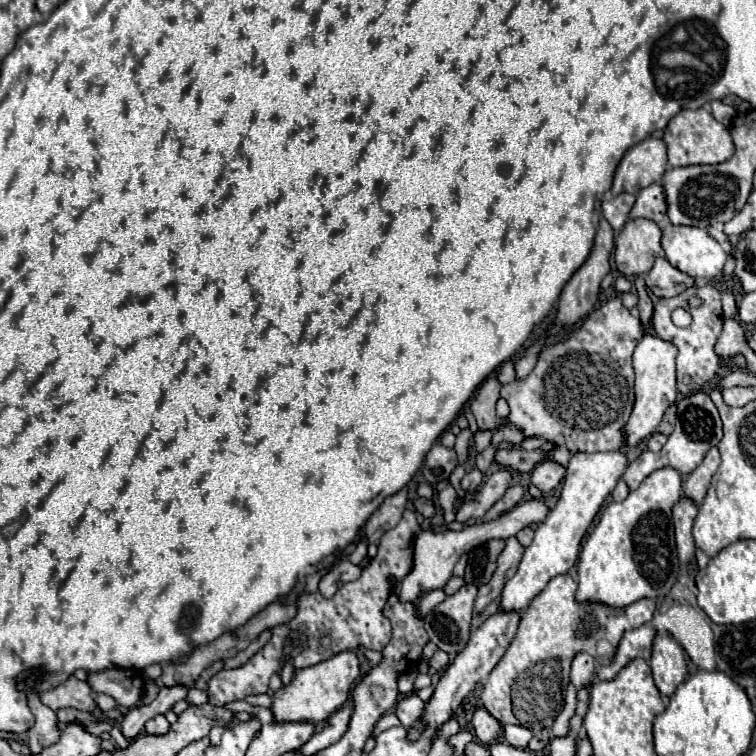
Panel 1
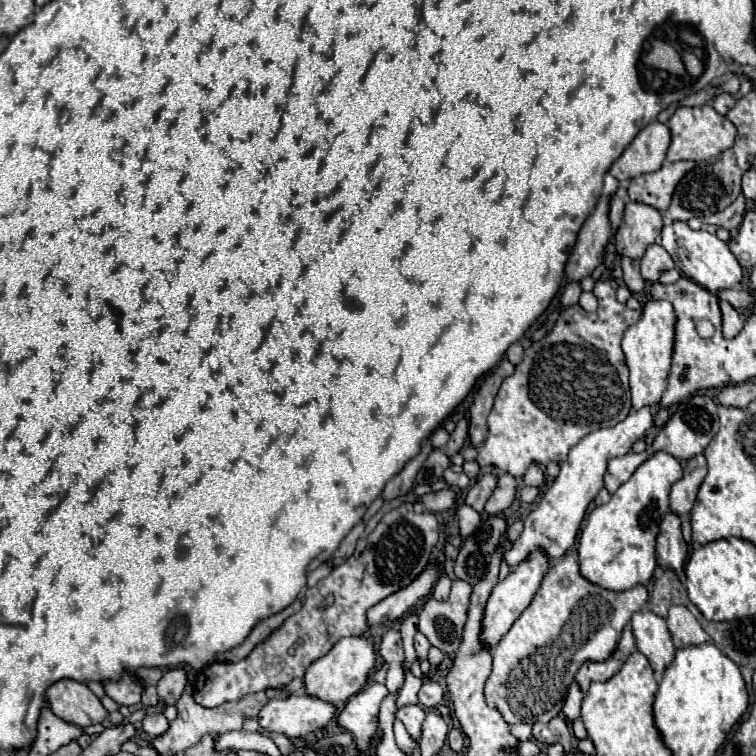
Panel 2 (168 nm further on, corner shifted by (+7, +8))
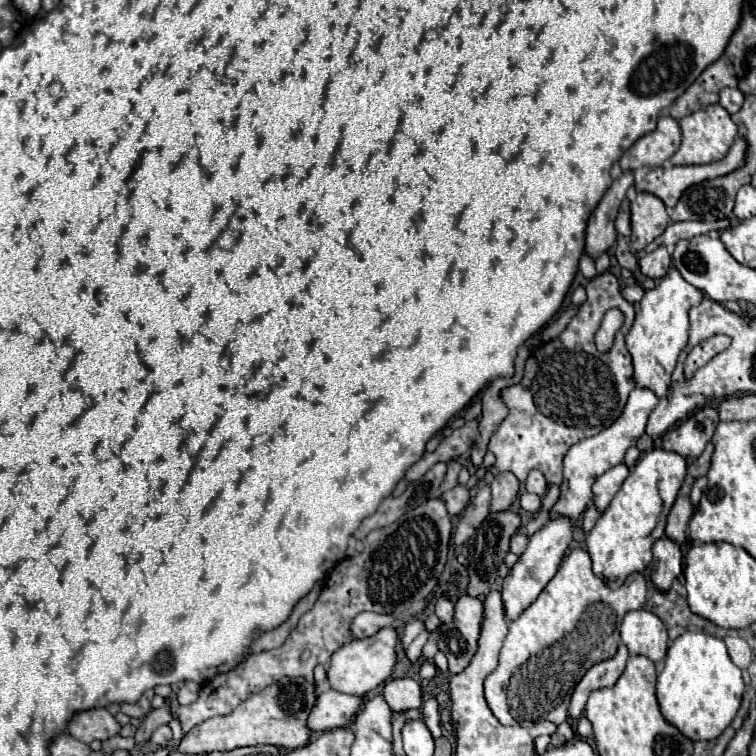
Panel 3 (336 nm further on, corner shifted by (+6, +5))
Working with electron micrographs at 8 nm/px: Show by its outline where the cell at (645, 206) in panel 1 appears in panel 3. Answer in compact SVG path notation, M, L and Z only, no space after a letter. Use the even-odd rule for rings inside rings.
M736 136L730 152L720 162L710 162L702 166L666 166L666 168L652 168L646 176L642 176L634 186L640 192L656 194L668 208L674 208L682 192L702 180L726 176L740 166L744 166L748 144L742 136Z

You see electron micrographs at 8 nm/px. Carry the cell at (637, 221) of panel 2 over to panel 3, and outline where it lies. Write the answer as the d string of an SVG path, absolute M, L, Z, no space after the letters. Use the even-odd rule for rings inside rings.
M638 192L630 208L632 208L630 252L638 254L666 230L670 216L666 212L664 202L650 192Z

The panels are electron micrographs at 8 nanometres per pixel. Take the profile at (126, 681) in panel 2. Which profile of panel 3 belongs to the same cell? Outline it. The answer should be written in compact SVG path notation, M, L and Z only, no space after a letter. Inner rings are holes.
M148 690L148 692L140 698L138 704L122 704L122 706L120 706L120 712L128 714L130 718L144 718L144 716L152 710L152 706L150 706L152 698L154 698L154 690Z

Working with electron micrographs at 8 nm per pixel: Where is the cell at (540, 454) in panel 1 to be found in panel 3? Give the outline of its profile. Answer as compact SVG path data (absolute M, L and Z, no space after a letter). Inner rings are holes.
M612 272L592 278L586 292L588 300L580 306L566 330L532 352L522 382L502 390L502 400L510 408L510 414L498 426L488 444L488 450L496 456L496 464L490 468L492 474L512 472L524 482L528 472L536 468L546 476L548 484L560 484L566 450L580 438L598 434L622 414L626 398L636 386L632 358L624 344L624 336L634 322L634 308L622 298L618 278ZM614 306L624 312L626 322L620 328L612 350L600 354L594 344L594 334L600 328L606 310Z

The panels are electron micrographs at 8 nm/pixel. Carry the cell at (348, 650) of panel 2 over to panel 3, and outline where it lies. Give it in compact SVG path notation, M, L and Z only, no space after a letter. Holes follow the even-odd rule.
M386 626L386 628L382 628L380 632L376 632L370 638L346 642L332 656L332 664L328 668L330 686L334 690L338 690L338 692L344 692L344 694L366 696L368 692L372 692L380 684L384 684L390 678L390 674L392 674L392 670L396 666L398 640L400 640L398 638L398 630L392 628L392 626Z

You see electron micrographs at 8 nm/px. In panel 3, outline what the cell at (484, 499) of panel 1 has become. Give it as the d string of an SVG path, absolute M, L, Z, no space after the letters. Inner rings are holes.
M482 486L482 488L478 488L476 496L470 500L470 504L466 506L466 510L460 516L460 522L458 522L456 532L454 532L454 542L458 546L468 542L468 538L484 522L488 508L490 508L490 486Z

